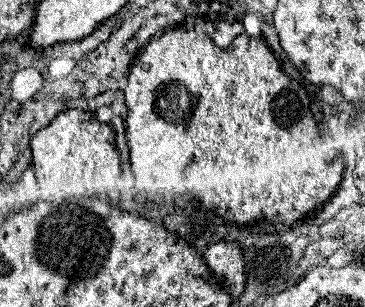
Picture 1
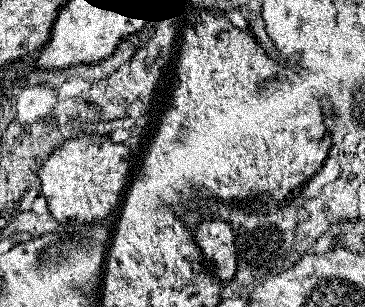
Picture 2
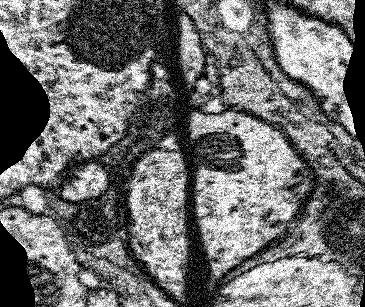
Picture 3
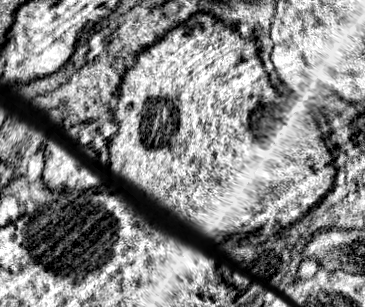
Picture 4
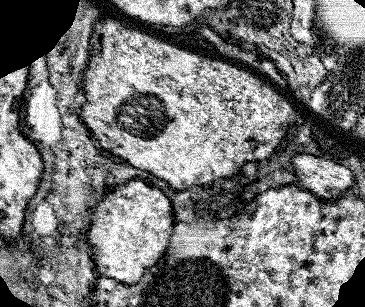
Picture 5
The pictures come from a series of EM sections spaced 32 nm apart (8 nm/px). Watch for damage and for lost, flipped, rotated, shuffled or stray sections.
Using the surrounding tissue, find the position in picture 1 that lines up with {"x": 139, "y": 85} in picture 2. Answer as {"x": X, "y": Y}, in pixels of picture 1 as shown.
{"x": 114, "y": 60}

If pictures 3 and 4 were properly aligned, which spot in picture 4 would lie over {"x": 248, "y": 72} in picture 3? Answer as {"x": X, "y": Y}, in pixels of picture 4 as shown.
{"x": 73, "y": 95}

